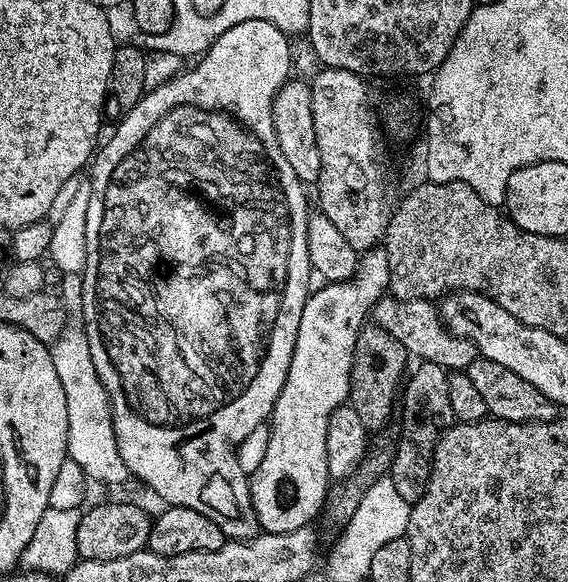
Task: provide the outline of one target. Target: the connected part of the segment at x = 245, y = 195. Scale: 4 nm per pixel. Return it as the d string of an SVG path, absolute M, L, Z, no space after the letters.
M244 20L244 24L228 28L228 32L216 39L213 47L193 63L195 66L191 70L183 69L160 84L160 88L147 90L131 110L125 111L121 115L122 123L107 142L105 139L101 143L89 167L88 260L86 269L81 273L80 317L88 336L92 364L96 364L96 376L100 376L102 386L110 397L120 456L124 456L124 464L128 464L131 475L135 479L138 477L152 493L159 494L163 503L192 508L214 519L223 536L236 542L249 542L260 533L250 495L250 478L238 463L238 446L244 436L263 425L274 410L288 376L288 364L292 364L300 312L304 312L304 304L311 293L311 268L306 243L306 225L311 215L311 211L306 210L307 187L295 178L284 152L280 152L276 124L272 122L274 99L291 77L290 42L286 33L268 20Z

